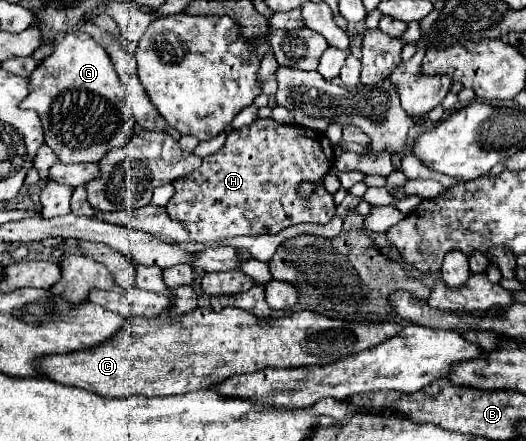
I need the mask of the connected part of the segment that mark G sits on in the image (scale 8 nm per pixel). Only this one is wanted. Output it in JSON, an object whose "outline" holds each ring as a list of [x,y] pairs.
{"outline":[[[75,31],[55,43],[55,51],[29,75],[29,95],[19,105],[33,109],[41,117],[45,143],[63,163],[97,163],[113,147],[123,147],[133,131],[135,119],[129,111],[127,89],[105,53],[105,49]]]}

